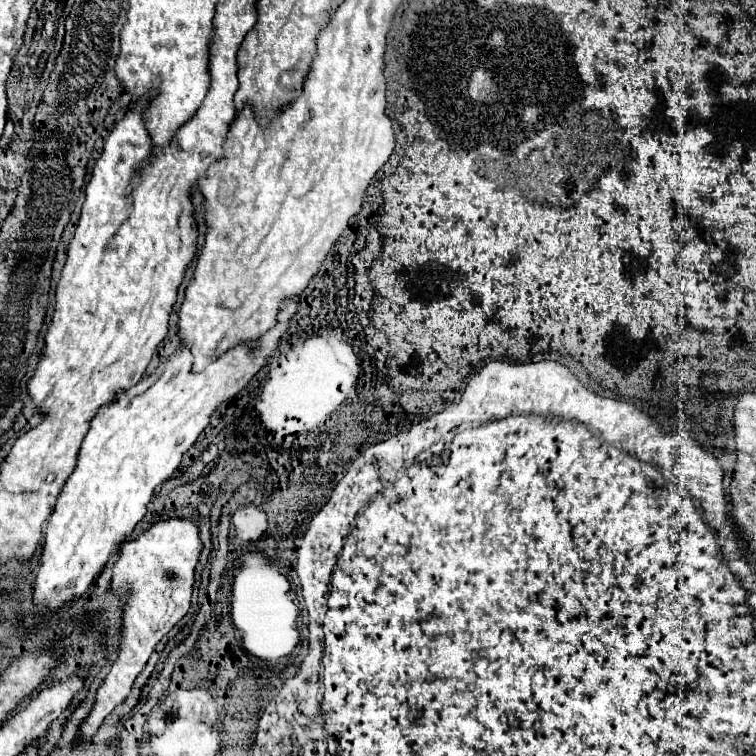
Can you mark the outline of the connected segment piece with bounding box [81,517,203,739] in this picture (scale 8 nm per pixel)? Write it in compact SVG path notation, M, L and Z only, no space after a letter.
M171 517L167 521L159 521L153 527L149 527L145 533L141 533L137 539L133 541L125 541L121 545L121 557L119 561L113 565L113 581L111 587L119 591L119 595L127 595L127 605L123 609L123 645L119 651L119 657L115 661L115 665L111 667L109 675L105 677L103 685L97 691L97 703L93 705L89 717L85 719L85 723L81 725L81 735L83 739L89 739L91 735L95 735L95 731L99 729L99 725L103 723L103 719L129 695L131 685L135 681L135 677L143 671L143 667L149 661L149 655L153 653L155 645L183 619L183 615L189 611L191 607L191 593L193 593L193 583L195 583L195 567L199 563L203 551L203 543L199 537L199 529L195 525L195 521L191 519L181 519L181 517Z

